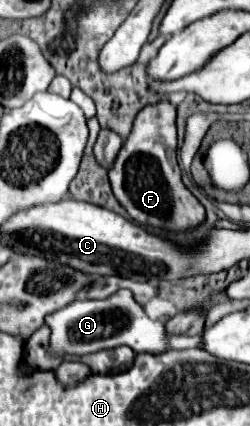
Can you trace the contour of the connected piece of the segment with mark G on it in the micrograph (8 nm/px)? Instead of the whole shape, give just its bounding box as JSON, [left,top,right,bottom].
[46,289,200,355]

